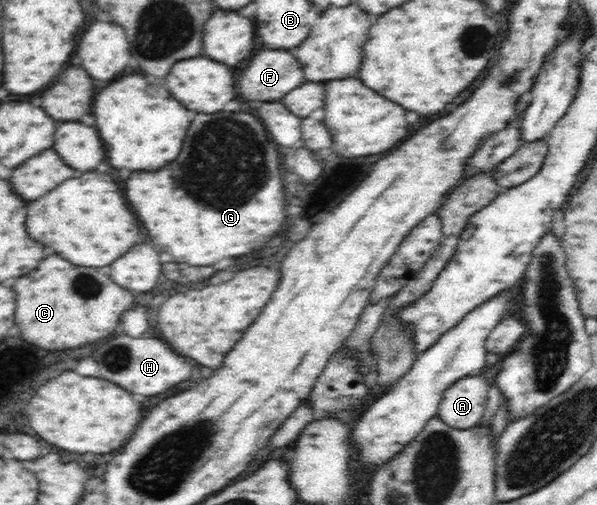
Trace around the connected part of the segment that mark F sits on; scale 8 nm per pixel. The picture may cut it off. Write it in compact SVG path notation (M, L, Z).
M261 50L239 76L239 94L245 100L273 102L305 82L303 68L287 50Z

